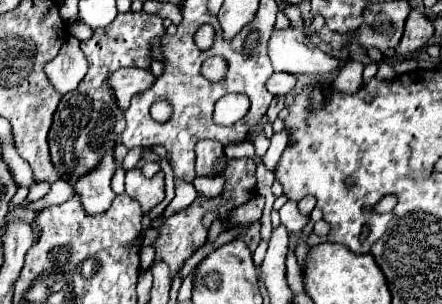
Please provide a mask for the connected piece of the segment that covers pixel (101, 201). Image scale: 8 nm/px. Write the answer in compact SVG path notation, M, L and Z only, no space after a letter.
M107 153L95 171L75 183L75 189L81 195L81 203L87 213L99 215L111 207L111 201L117 197L117 193L111 189L111 177L115 173L115 167L117 163L113 155Z

